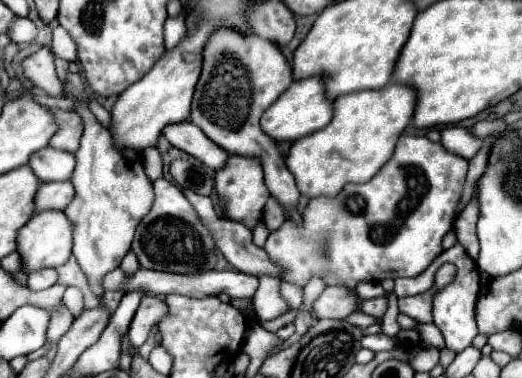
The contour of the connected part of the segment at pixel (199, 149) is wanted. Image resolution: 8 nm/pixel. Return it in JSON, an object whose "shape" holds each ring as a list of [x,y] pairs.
{"shape":[[[176,123],[164,129],[164,137],[178,149],[186,151],[188,155],[200,159],[206,167],[220,171],[226,167],[230,153],[224,151],[222,147],[218,147],[212,139],[208,139],[204,135],[204,131],[200,131],[200,127],[196,127],[194,123]]]}

